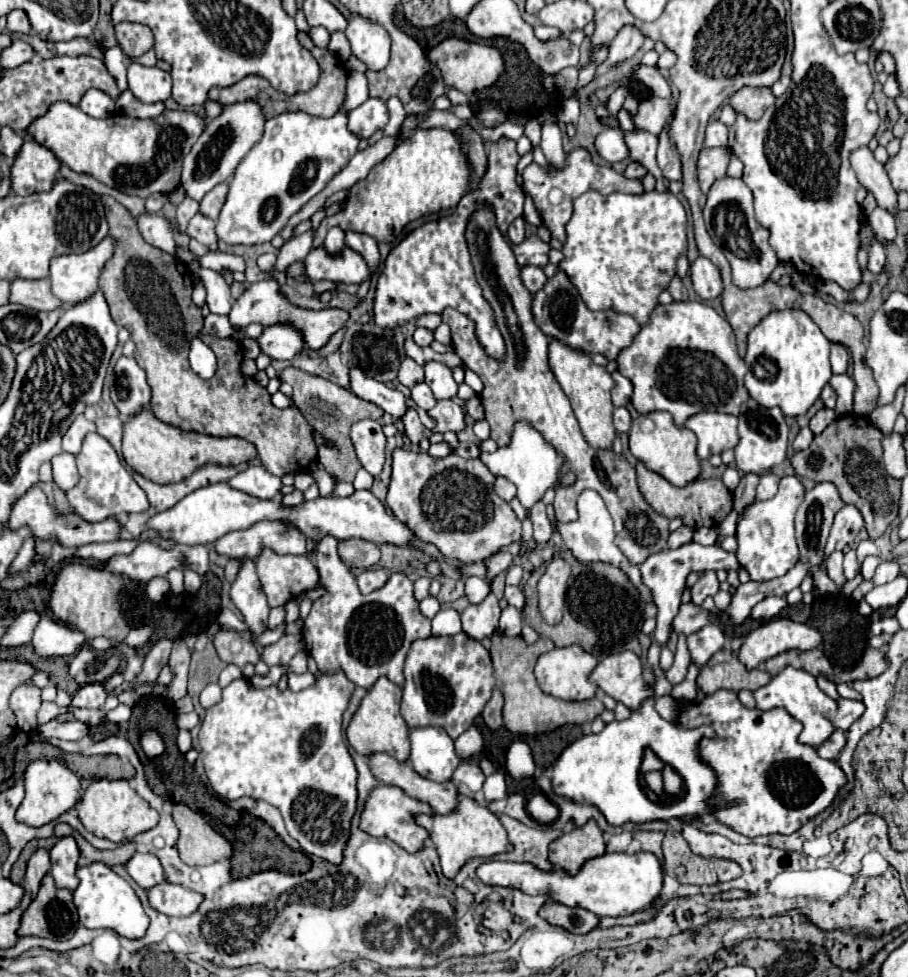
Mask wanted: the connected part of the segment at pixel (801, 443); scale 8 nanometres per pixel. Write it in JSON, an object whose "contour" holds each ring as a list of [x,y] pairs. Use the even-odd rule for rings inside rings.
{"contour":[[[803,427],[803,429],[799,431],[799,435],[797,435],[797,439],[793,441],[793,447],[795,447],[795,451],[801,451],[801,449],[807,449],[811,441],[813,441],[811,429],[809,429],[809,427]]]}

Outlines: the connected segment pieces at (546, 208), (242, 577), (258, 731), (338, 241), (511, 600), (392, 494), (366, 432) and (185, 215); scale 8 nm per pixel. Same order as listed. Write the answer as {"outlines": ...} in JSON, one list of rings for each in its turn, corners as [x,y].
{"outlines":[[[[575,147],[573,151],[567,153],[565,157],[567,161],[567,167],[563,169],[557,169],[557,167],[551,167],[551,169],[543,169],[541,165],[537,163],[531,163],[523,169],[523,187],[525,191],[531,195],[541,219],[543,219],[543,225],[551,231],[551,235],[557,239],[557,241],[565,241],[567,239],[567,233],[565,233],[565,225],[567,221],[571,219],[571,211],[573,211],[573,201],[583,195],[587,189],[595,189],[603,195],[609,195],[609,193],[615,193],[615,191],[621,191],[621,193],[643,193],[643,185],[641,181],[637,179],[627,179],[623,177],[621,173],[617,173],[611,165],[597,165],[593,163],[589,151],[585,147]]],[[[251,557],[241,559],[241,567],[231,581],[231,601],[235,607],[243,613],[245,623],[253,631],[253,635],[259,635],[267,629],[267,615],[269,605],[265,599],[265,593],[261,589],[261,581],[257,577],[257,569]]],[[[317,671],[315,685],[297,693],[291,689],[279,691],[277,685],[253,689],[249,679],[241,677],[223,689],[223,699],[217,705],[207,709],[199,731],[201,759],[213,791],[227,801],[251,797],[275,805],[285,819],[289,835],[299,841],[303,851],[327,859],[333,865],[341,863],[349,837],[349,823],[357,803],[357,769],[347,751],[341,729],[341,717],[353,689],[355,685],[351,685],[343,671]]],[[[331,227],[323,247],[327,249],[327,253],[339,253],[339,249],[345,249],[345,231],[339,227]]],[[[507,585],[507,587],[505,587],[505,599],[507,599],[507,603],[509,603],[509,605],[517,607],[519,611],[523,611],[523,607],[525,607],[525,595],[523,595],[521,587]]],[[[395,449],[393,451],[393,475],[387,493],[387,505],[391,507],[393,515],[405,523],[417,539],[423,543],[435,545],[445,557],[459,559],[461,563],[475,563],[485,561],[487,557],[495,555],[503,547],[521,539],[521,521],[513,513],[513,509],[491,489],[493,475],[483,465],[481,459],[461,459],[457,453],[447,455],[443,459],[433,459],[421,451],[407,451]]],[[[373,419],[357,421],[351,427],[351,441],[361,467],[367,469],[371,475],[379,475],[385,463],[385,443],[387,443],[383,435],[383,425]]],[[[185,197],[181,201],[181,205],[177,207],[177,229],[179,229],[179,233],[183,233],[183,235],[187,233],[187,221],[191,221],[191,217],[197,211],[199,211],[199,203],[197,201],[193,201],[189,197]]]]}

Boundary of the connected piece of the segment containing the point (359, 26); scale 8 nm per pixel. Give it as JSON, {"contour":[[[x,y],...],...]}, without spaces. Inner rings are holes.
{"contour":[[[353,15],[345,35],[351,43],[353,55],[367,65],[371,71],[381,71],[389,61],[389,33],[361,15]]]}

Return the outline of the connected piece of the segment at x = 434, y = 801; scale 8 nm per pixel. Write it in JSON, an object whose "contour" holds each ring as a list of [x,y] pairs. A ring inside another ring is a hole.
{"contour":[[[371,753],[369,755],[369,769],[377,781],[385,785],[397,785],[413,799],[429,803],[433,813],[447,815],[457,805],[457,787],[453,781],[431,781],[421,777],[411,769],[409,763],[401,763],[387,753]]]}

